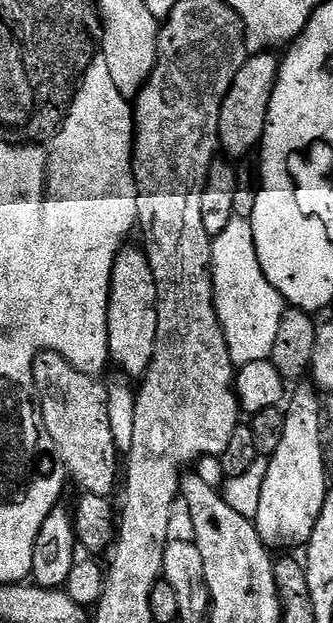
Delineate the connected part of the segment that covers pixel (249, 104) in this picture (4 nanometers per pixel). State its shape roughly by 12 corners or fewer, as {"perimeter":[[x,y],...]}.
{"perimeter":[[254,53],[220,109],[218,146],[242,161],[261,144],[279,56]]}

